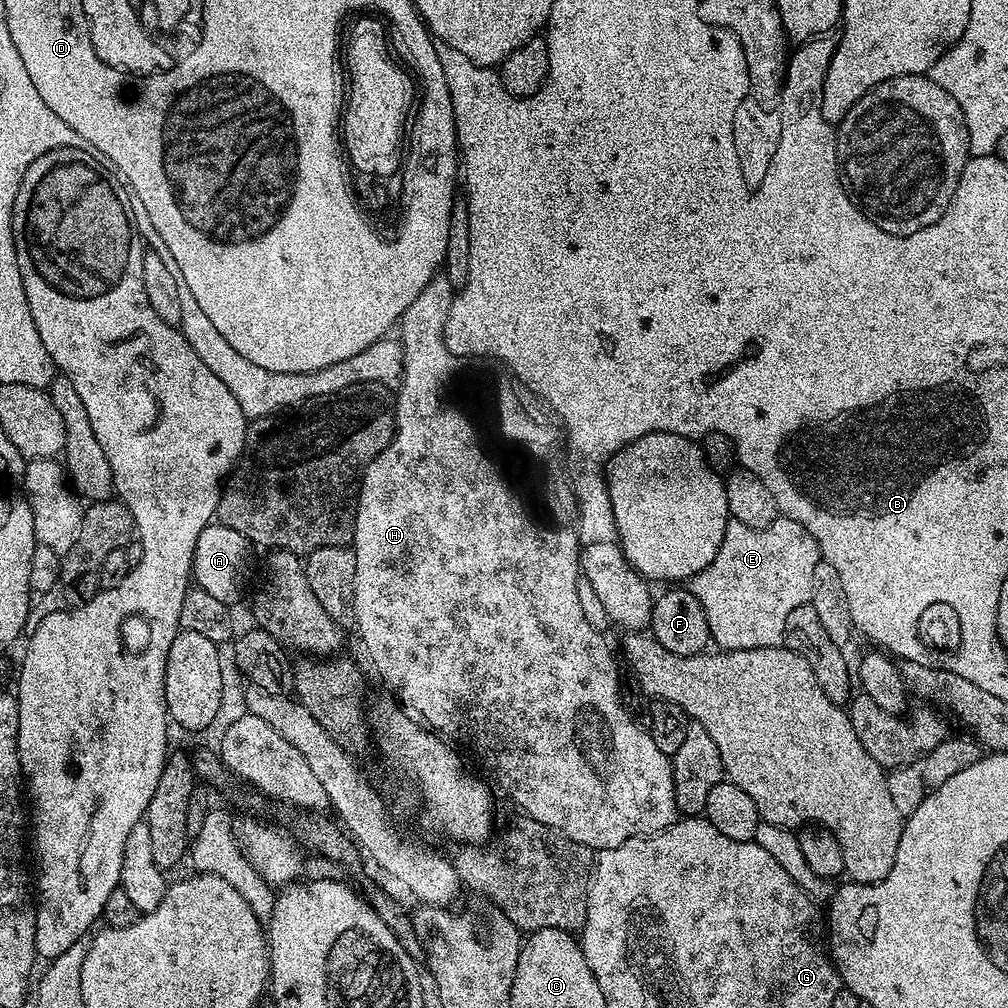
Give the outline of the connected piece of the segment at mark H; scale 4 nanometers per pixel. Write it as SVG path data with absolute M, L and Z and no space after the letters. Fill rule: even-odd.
M448 286L436 287L424 288L399 318L398 343L402 349L402 371L398 381L400 393L397 391L394 396L396 433L392 435L386 450L382 450L382 454L378 454L364 469L358 484L354 541L356 593L352 608L356 611L355 622L363 627L362 642L368 642L368 647L372 649L370 658L380 667L376 676L396 691L395 699L400 707L425 728L449 742L468 740L469 750L492 771L501 790L520 807L519 811L550 826L567 840L599 850L622 846L622 842L635 836L653 836L664 832L678 819L672 761L669 756L662 754L662 750L658 750L658 746L654 746L651 732L645 730L620 701L620 672L616 669L612 648L604 641L605 633L590 626L582 614L582 606L578 606L576 584L582 579L579 551L564 552L562 539L555 531L537 531L525 520L516 500L500 482L500 476L492 472L492 464L488 464L488 460L476 452L468 424L464 424L456 412L448 412L448 408L444 408L444 400L440 400L440 384L444 384L444 376L452 372L452 358L455 356L444 341L445 319L448 317L446 305L454 292Z

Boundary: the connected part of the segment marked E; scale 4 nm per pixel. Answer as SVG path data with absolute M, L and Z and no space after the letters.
M781 515L770 526L751 528L742 522L729 519L722 546L710 566L703 568L690 581L692 593L706 610L708 635L717 649L754 650L755 648L778 648L784 643L786 620L794 608L809 603L814 586L814 566L821 560L818 542L798 522Z

